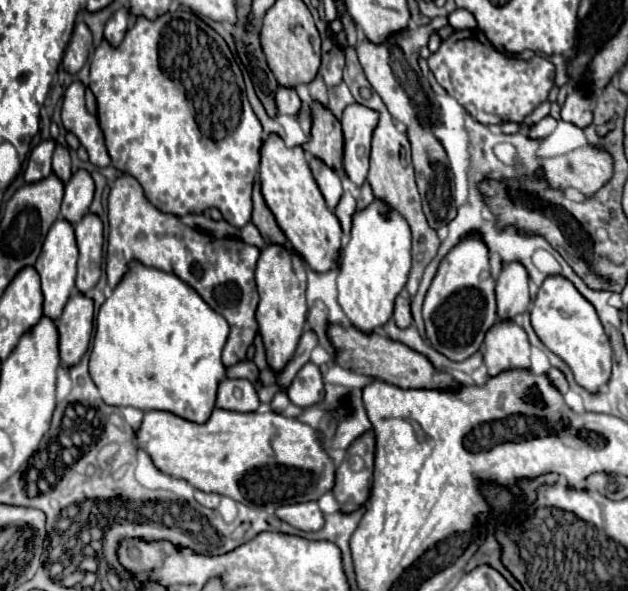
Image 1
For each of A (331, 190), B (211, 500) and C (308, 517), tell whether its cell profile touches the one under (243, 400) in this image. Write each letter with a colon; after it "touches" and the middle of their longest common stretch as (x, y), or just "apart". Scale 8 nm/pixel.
A: apart
B: apart
C: apart

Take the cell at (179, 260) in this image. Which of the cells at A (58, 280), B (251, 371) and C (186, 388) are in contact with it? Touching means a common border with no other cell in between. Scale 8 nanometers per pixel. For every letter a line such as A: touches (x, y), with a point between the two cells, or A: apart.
A: apart
B: touches (236, 363)
C: touches (189, 287)

